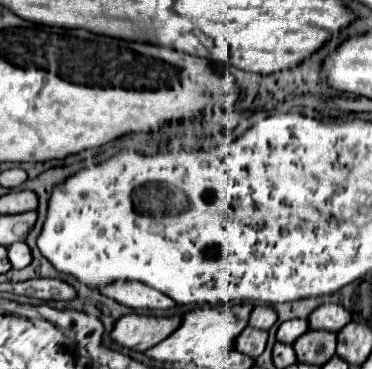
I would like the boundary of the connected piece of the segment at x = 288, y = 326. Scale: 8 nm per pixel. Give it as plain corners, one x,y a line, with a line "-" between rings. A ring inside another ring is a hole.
287,320
279,326
277,330
277,342
283,344
293,344
301,334
305,334
309,330
307,320

